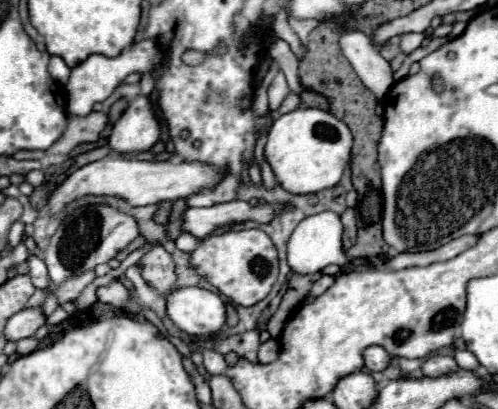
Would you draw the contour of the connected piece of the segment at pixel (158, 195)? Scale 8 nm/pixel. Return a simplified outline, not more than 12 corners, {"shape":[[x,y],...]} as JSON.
{"shape":[[104,157],[48,197],[58,215],[86,195],[130,207],[184,199],[222,171],[186,161]]}

